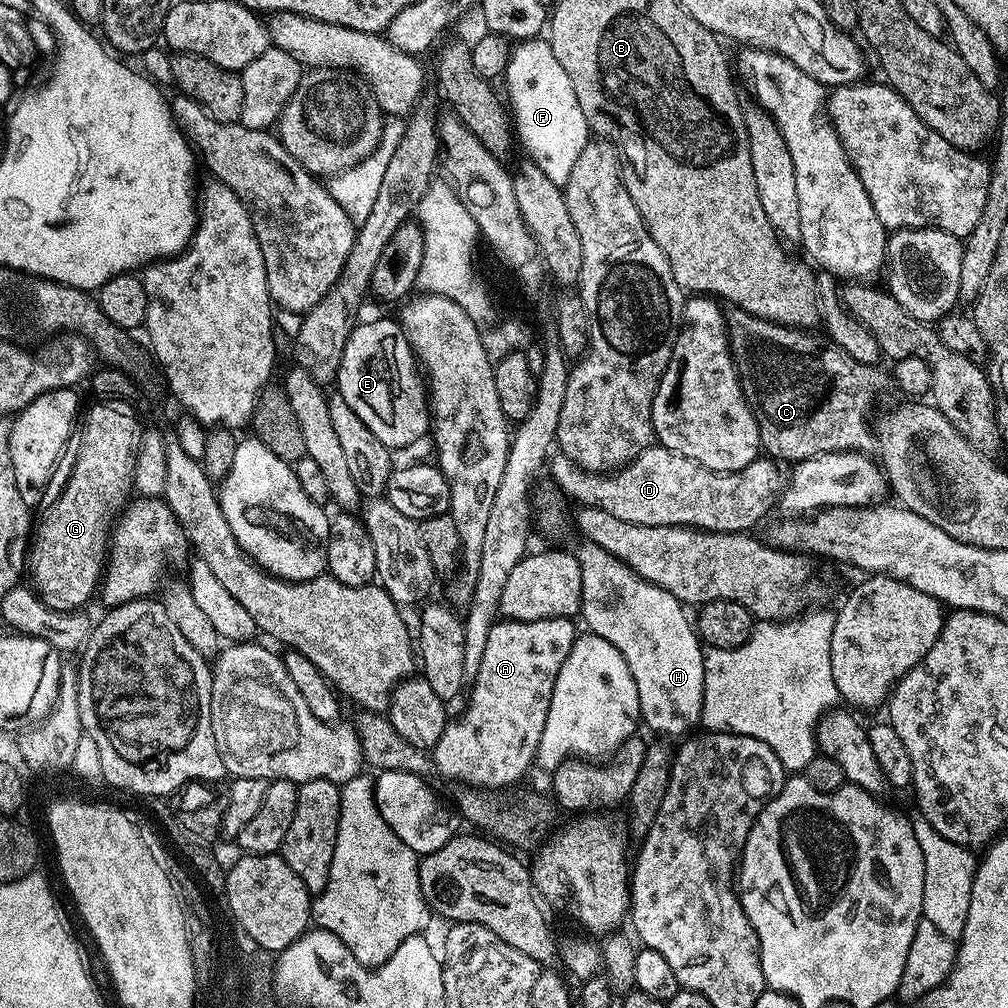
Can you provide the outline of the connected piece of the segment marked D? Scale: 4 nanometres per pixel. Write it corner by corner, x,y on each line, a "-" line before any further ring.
649,446
631,464
624,465
607,478
601,478
592,492
596,492
596,497
600,499
600,508
626,523
697,526
702,530
743,533
763,514
771,500
777,499
782,480
780,484
776,467
775,459
757,458
737,472
709,472
707,468
679,456
677,452
671,452
669,448

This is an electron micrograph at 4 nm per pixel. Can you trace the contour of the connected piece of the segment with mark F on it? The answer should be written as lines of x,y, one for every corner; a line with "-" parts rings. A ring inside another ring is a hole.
528,38
521,43
524,45
516,57
513,55
507,61
502,76
503,79
508,79
507,103
510,105
516,100
510,106
515,135
519,142
521,140
524,143
525,150
536,159
533,160
535,167
548,174
552,172
551,168
556,168
564,159
569,159
573,151
572,123
578,120
578,116
574,111
572,87
562,66
558,66
558,58
554,58
552,49
543,39
536,39
540,38

